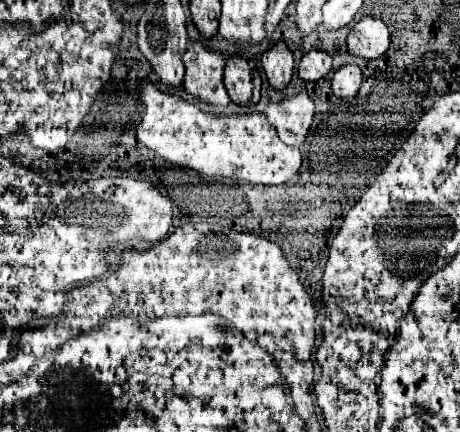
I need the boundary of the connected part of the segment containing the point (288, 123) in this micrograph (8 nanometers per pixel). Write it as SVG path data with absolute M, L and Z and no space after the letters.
M293 93L285 97L281 103L265 107L265 115L269 125L277 129L279 139L283 143L301 147L311 129L315 117L315 105L307 93Z

